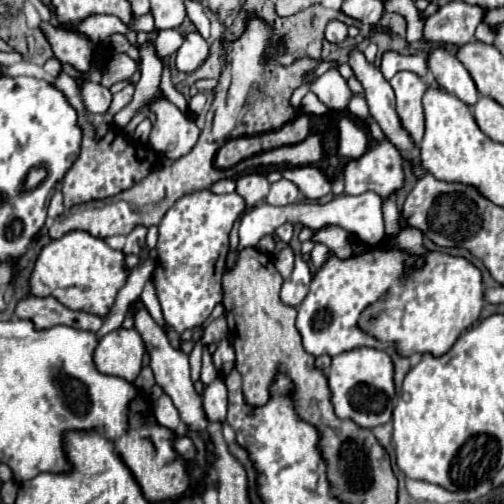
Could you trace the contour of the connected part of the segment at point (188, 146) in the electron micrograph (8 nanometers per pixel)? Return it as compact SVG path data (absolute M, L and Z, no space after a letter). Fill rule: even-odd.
M162 99L162 103L154 103L154 107L150 109L156 113L158 119L152 127L146 145L172 161L188 155L194 149L200 135L196 121L184 115L168 99Z

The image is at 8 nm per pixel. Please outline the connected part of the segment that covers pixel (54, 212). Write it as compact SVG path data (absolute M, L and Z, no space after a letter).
M58 189L52 196L48 205L48 217L55 219L64 212L63 195Z

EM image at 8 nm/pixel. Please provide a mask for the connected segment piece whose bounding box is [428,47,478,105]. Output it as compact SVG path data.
M432 47L428 53L428 69L434 75L434 79L452 95L456 95L460 101L474 105L478 101L476 85L466 71L466 67L460 63L460 59L450 53L446 47Z

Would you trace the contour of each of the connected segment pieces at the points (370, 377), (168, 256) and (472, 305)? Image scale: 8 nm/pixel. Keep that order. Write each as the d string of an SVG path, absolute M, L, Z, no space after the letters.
M362 347L334 357L328 371L328 385L338 417L348 417L366 429L386 425L392 419L396 399L394 363L386 351Z
M208 189L178 199L160 223L158 265L154 269L154 285L162 315L178 333L206 321L216 303L222 301L222 275L228 255L228 235L234 221L246 209L246 201L238 193L214 195Z
M414 227L404 229L396 243L410 251L412 255L424 255L426 265L422 269L410 271L402 285L390 287L388 293L372 305L374 321L368 331L372 331L382 341L394 341L400 355L410 357L412 353L432 353L444 355L458 339L458 335L478 321L484 307L484 281L478 267L474 267L464 257L452 257L440 251L424 251L422 233Z

